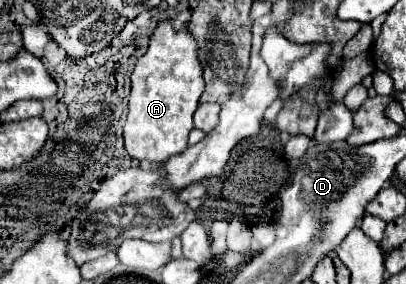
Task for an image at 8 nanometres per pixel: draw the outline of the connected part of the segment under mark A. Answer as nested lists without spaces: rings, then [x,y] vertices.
[[[171,21],[159,23],[155,29],[147,53],[137,61],[135,71],[131,75],[131,95],[129,95],[129,115],[123,129],[125,137],[125,151],[131,159],[137,161],[149,161],[149,163],[163,163],[173,155],[179,155],[187,149],[187,137],[193,129],[193,113],[199,105],[199,97],[203,93],[203,71],[197,57],[197,41],[191,37],[191,33],[181,29],[175,33]]]

